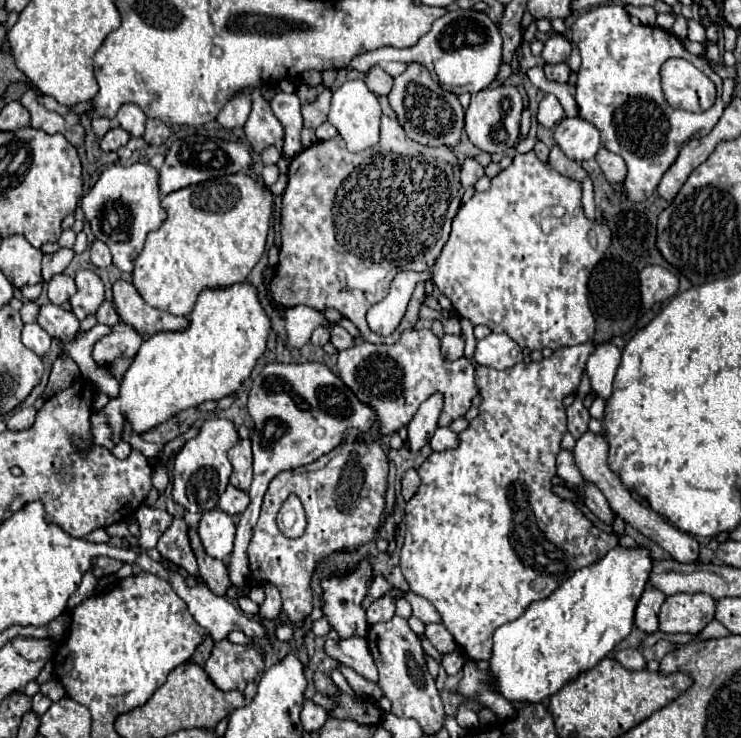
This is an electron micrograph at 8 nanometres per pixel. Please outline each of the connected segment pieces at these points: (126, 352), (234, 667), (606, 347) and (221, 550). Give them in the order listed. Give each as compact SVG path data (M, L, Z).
M118 322L110 334L100 338L92 350L92 358L98 366L110 364L114 358L132 358L138 352L138 346L142 346L144 336L138 334L132 326Z
M216 642L212 656L204 664L206 674L220 690L244 690L264 670L264 658L252 644Z
M610 342L596 346L592 356L588 358L586 374L590 378L590 384L596 396L604 400L610 398L614 388L614 374L620 366L620 358L622 358L622 352Z
M210 510L200 518L198 534L202 532L202 544L206 554L218 560L228 560L232 554L232 542L236 526L232 518L222 510Z

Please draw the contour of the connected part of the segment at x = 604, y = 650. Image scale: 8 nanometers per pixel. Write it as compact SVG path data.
M616 546L592 566L576 570L548 598L532 602L520 618L500 626L494 632L494 650L488 672L496 676L496 686L506 696L506 700L540 702L552 696L562 688L562 684L576 678L580 672L594 668L604 656L608 656L614 650L616 644L628 638L634 626L634 610L650 580L652 566L654 560L644 546Z

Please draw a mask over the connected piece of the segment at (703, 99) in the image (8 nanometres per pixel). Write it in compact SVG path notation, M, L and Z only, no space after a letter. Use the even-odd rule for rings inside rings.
M684 58L666 60L660 76L664 96L674 108L688 112L704 112L716 102L714 82Z

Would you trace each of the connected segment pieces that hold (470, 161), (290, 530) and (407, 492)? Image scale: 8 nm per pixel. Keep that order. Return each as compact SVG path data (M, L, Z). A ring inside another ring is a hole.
M466 158L460 164L460 182L464 188L470 188L482 176L484 176L484 168L474 158Z
M296 496L288 498L282 504L276 522L278 522L280 532L284 536L288 536L288 538L300 538L304 534L304 530L306 530L306 518L304 518L302 504L300 504L300 500ZM286 510L290 510L290 522L286 522Z
M410 468L404 474L404 480L402 480L402 496L404 496L404 500L408 502L418 492L418 488L420 488L420 476L418 476L416 470Z

